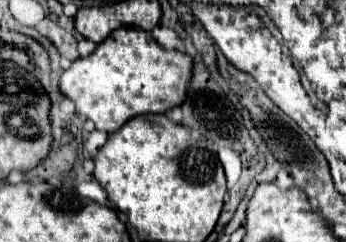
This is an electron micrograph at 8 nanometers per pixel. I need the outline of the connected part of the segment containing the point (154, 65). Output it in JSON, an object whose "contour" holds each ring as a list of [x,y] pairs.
{"contour":[[[125,27],[113,31],[103,43],[97,45],[97,49],[91,55],[73,61],[71,67],[63,71],[59,89],[65,97],[69,97],[75,103],[75,111],[79,117],[91,121],[95,129],[111,133],[117,131],[125,121],[129,121],[135,115],[165,113],[171,107],[179,105],[181,99],[185,99],[185,87],[189,87],[189,71],[191,57],[187,53],[167,51],[151,37],[151,33]]]}

